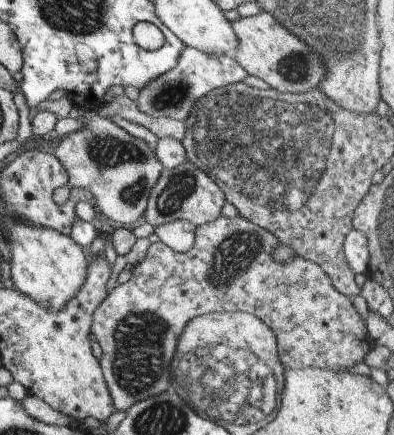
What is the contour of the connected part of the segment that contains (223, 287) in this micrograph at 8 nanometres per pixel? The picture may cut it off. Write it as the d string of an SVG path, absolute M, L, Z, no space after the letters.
M218 216L196 226L194 245L186 253L175 252L160 241L150 244L144 259L133 265L129 279L116 284L92 314L91 333L101 349L98 363L115 410L127 412L137 401L170 389L170 360L178 337L190 319L212 312L248 311L266 323L274 333L278 359L286 369L346 369L348 372L354 363L363 361L369 351L367 331L351 300L332 287L319 265L297 254L290 263L276 263L270 255L280 244L270 231L240 216Z

